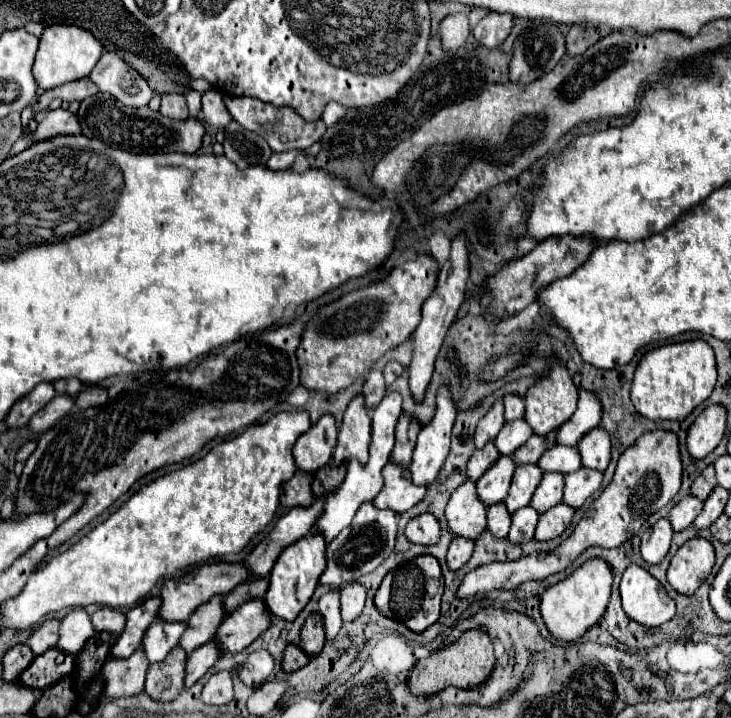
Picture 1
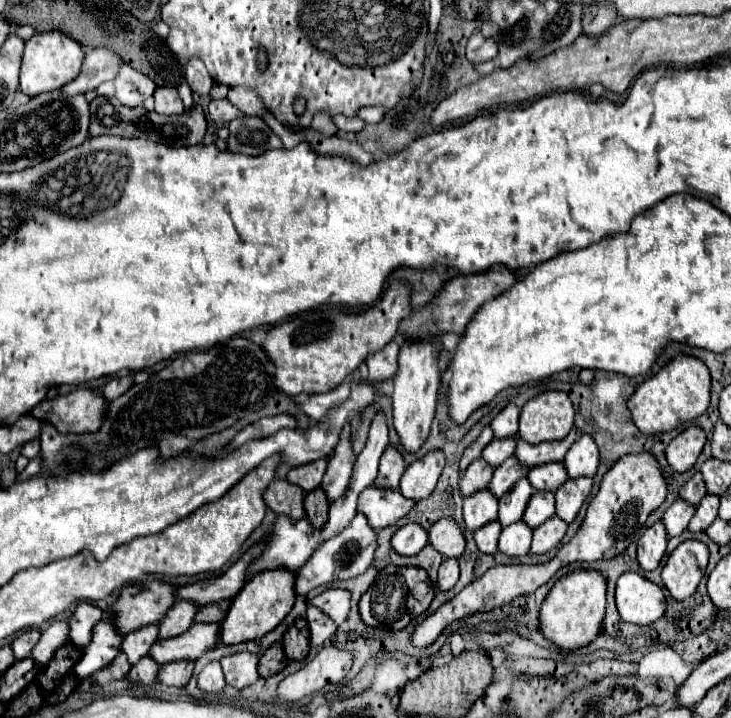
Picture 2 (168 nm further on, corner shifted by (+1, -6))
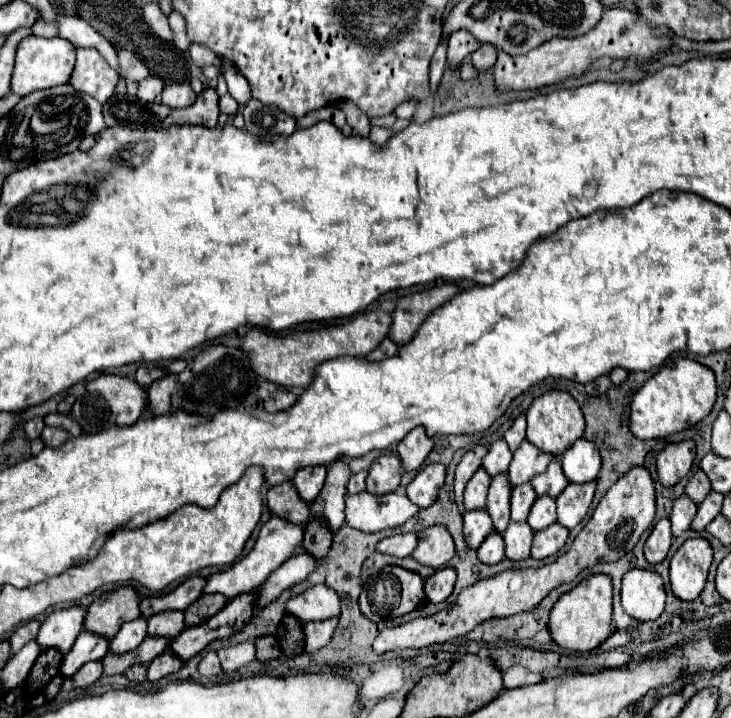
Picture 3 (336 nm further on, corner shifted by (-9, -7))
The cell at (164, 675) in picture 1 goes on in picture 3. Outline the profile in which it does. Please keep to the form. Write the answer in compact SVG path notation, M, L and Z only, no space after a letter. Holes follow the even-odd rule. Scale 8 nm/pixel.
M134 664L124 672L124 676L132 682L144 682L146 680L146 666L144 664Z

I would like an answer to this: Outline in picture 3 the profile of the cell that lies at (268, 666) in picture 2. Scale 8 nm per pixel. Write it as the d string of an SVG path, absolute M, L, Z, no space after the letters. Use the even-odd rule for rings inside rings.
M260 636L254 640L254 646L256 646L258 660L272 660L280 656L280 646L278 646L276 636Z

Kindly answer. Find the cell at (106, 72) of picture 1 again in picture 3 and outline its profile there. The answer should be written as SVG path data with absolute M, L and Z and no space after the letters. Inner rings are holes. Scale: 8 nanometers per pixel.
M148 76L144 80L140 80L140 88L138 88L138 98L142 102L154 102L154 98L162 92L164 82L156 76Z

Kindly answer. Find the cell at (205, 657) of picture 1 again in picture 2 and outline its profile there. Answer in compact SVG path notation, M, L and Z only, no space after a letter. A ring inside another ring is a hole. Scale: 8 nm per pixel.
M174 661L160 667L158 681L168 687L186 687L194 673L194 665L190 661Z

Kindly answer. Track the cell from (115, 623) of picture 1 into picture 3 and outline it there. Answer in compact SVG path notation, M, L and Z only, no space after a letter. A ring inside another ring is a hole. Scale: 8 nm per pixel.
M70 606L64 610L54 610L40 626L36 642L42 650L56 648L58 652L68 652L76 640L76 636L84 628L86 608Z

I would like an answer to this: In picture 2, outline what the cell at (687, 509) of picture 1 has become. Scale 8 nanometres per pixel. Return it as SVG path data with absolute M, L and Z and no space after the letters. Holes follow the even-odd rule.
M676 499L676 501L670 505L670 509L664 513L664 519L662 519L662 523L666 525L668 535L670 535L670 537L682 535L682 533L688 529L688 523L690 523L694 511L696 511L694 505L686 503L684 499Z

